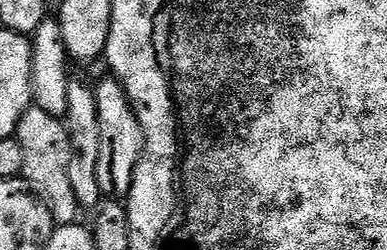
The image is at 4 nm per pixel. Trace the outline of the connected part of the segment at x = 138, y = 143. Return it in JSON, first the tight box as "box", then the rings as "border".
{"box":[94,75,143,199],"border":[[[107,75],[100,85],[94,86],[97,99],[97,119],[101,123],[101,148],[97,158],[97,181],[101,183],[101,191],[107,199],[126,199],[133,187],[135,168],[143,154],[143,128],[139,116],[127,97],[123,84]]]}

